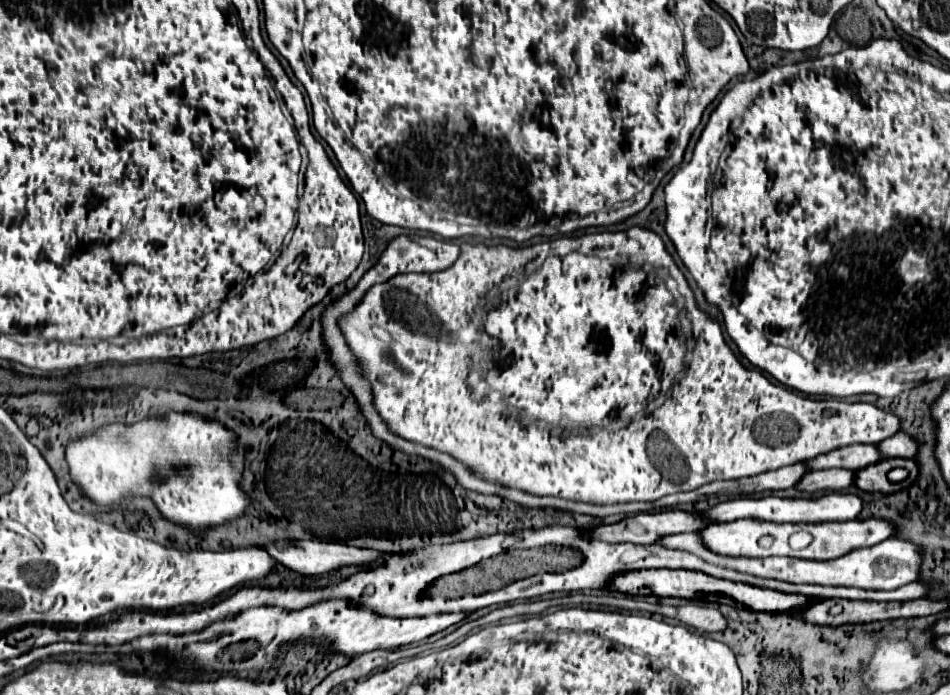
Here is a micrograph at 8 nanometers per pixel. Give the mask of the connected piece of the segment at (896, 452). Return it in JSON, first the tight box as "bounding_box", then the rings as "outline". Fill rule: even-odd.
{"bounding_box":[879,432,919,458],"outline":[[[897,432],[895,436],[891,436],[891,440],[879,444],[879,448],[883,448],[885,458],[915,458],[919,444],[907,432]]]}

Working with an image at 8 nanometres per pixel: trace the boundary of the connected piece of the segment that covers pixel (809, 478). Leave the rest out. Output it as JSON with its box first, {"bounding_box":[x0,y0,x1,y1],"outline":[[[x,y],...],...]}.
{"bounding_box":[797,470,855,492],"outline":[[[813,470],[797,484],[799,490],[805,492],[821,492],[821,490],[845,490],[855,482],[853,470]]]}

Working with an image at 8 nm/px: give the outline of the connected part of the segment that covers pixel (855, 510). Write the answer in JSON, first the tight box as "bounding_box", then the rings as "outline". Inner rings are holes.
{"bounding_box":[705,494,863,522],"outline":[[[825,494],[821,498],[779,498],[779,496],[761,496],[761,498],[737,498],[727,500],[705,512],[705,516],[715,516],[715,522],[731,522],[739,518],[757,518],[769,522],[845,522],[855,520],[863,510],[863,500],[855,494]]]}

